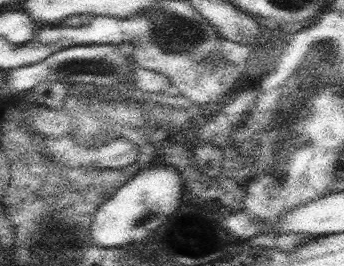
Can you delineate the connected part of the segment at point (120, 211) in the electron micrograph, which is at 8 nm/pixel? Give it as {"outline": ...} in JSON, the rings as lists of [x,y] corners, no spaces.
{"outline":[[[173,166],[143,169],[99,207],[91,224],[92,240],[104,248],[142,242],[155,227],[170,221],[185,199],[183,178]]]}

